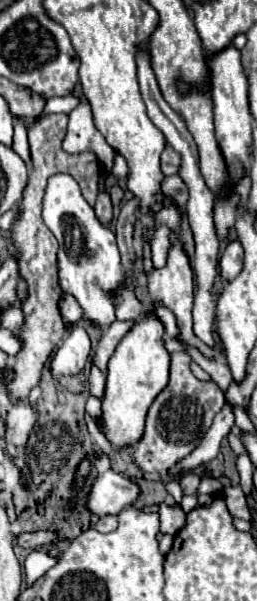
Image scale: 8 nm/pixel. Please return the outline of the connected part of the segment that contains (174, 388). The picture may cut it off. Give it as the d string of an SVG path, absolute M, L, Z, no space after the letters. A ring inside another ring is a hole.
M171 353L171 379L149 407L145 433L133 445L133 463L143 473L165 475L167 467L171 467L175 459L183 459L183 455L189 455L195 449L195 443L203 439L213 423L213 417L225 405L223 391L217 387L217 383L199 381L191 373L189 363L189 353Z

